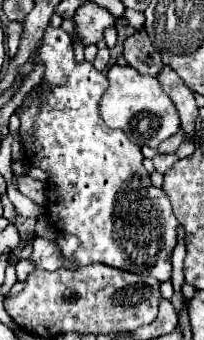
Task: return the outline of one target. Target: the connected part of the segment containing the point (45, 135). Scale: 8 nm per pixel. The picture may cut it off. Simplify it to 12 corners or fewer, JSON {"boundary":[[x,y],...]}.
{"boundary":[[48,27],[20,145],[78,265],[164,283],[178,221]]}

